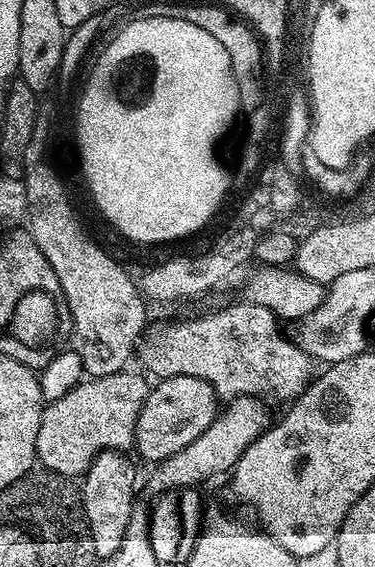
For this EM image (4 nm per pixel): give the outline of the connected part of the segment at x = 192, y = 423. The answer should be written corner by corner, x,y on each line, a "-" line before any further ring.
168,377
151,386
141,407
134,434
134,449
146,461
157,465
200,437
218,414
220,400
212,385
200,377

